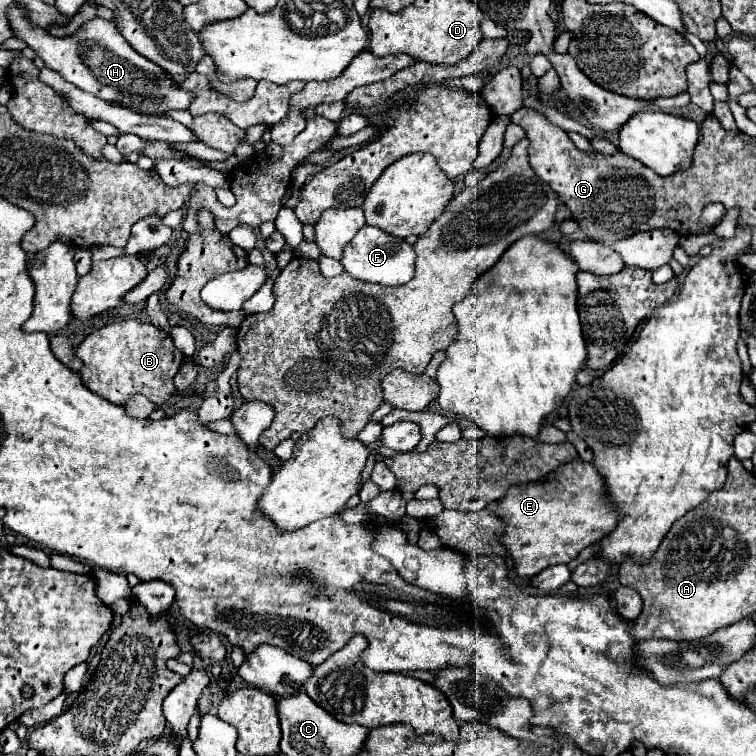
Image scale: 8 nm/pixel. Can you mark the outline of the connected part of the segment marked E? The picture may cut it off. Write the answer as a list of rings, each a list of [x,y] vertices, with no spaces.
[[[582,459],[558,467],[540,481],[510,487],[494,513],[506,525],[500,543],[510,553],[518,577],[534,577],[546,567],[570,563],[584,547],[606,537],[618,523],[618,513],[606,501],[602,477],[592,463]]]

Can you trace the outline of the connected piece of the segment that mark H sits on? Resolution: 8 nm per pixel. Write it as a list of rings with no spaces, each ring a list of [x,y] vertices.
[[[18,5],[8,9],[8,21],[14,29],[14,35],[24,39],[48,69],[58,71],[68,83],[76,85],[78,89],[92,93],[104,101],[120,101],[124,105],[132,105],[134,111],[146,115],[162,115],[168,109],[188,109],[192,93],[178,89],[174,81],[164,77],[162,69],[138,55],[122,39],[114,23],[106,19],[92,19],[74,35],[60,39],[52,37],[40,27],[34,27],[26,17],[26,11],[22,11]]]

